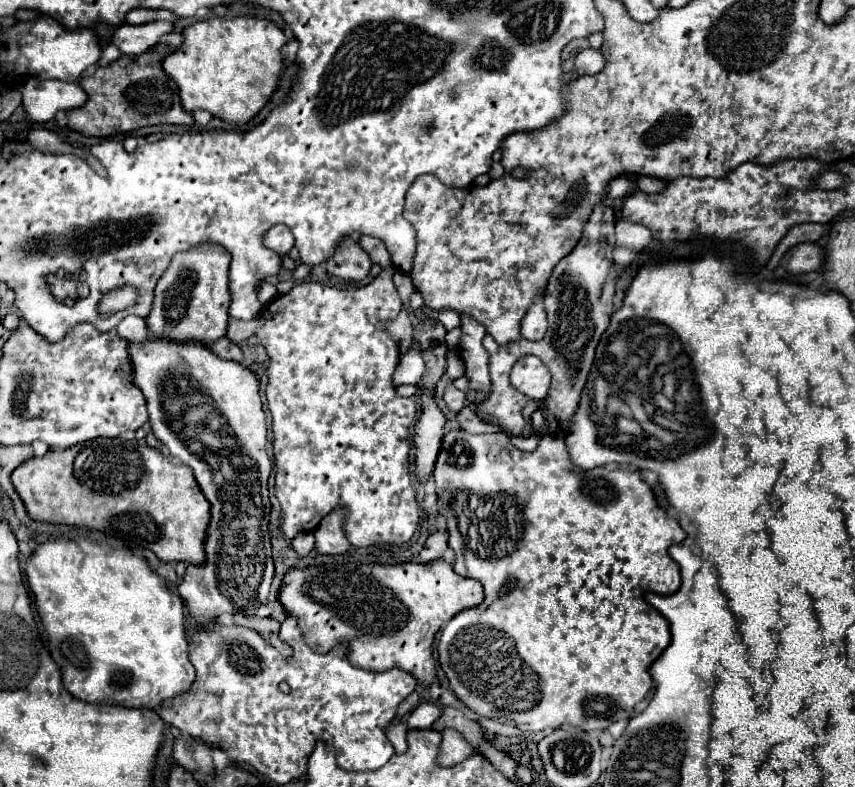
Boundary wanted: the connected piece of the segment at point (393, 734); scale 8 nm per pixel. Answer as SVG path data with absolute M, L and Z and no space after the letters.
M403 723L393 725L393 727L389 727L389 729L387 729L387 739L391 741L391 745L393 745L393 749L395 749L395 753L397 753L397 755L405 753L405 749L407 749L405 733L407 733L407 725L403 725Z

